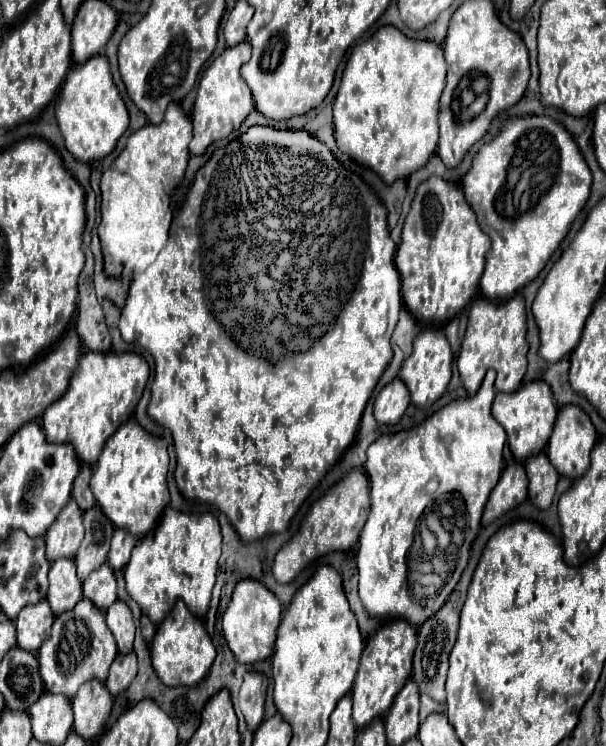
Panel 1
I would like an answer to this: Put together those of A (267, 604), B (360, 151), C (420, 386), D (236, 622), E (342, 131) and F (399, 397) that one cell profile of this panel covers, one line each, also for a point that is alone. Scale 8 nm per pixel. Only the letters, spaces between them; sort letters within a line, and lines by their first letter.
A D
B E
C
F

